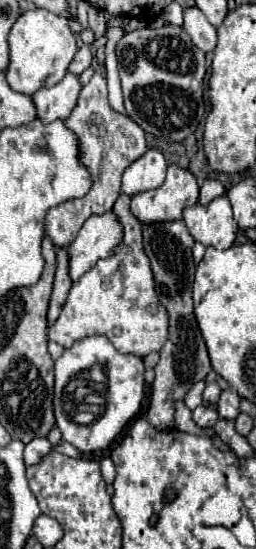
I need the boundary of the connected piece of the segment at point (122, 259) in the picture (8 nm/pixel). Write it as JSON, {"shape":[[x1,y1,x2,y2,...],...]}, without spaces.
{"shape":[[126,193,116,199,114,213,124,225,124,241,118,247,118,255,100,259,72,283,60,317,48,329,48,339,62,347,70,347,82,337,106,335,120,353,146,357,150,351,160,351,168,339,168,315,156,297,150,261,142,247,142,227,130,213,130,197]]}

